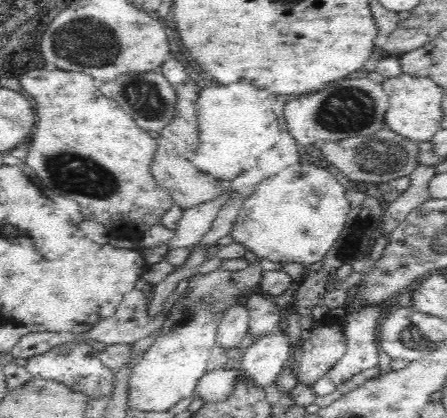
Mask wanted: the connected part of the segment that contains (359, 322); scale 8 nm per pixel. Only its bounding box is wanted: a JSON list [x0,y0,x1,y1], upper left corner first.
[313,306,384,396]

